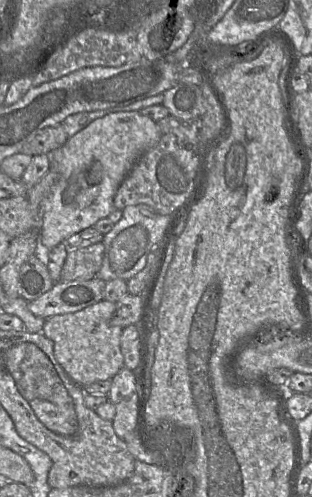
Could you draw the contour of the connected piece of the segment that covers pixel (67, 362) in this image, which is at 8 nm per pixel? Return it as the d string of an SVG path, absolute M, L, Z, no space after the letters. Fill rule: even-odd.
M107 300L80 311L55 315L45 320L42 334L53 342L54 357L65 373L84 388L94 382L111 380L123 367L121 335L124 328L110 325L116 304Z

